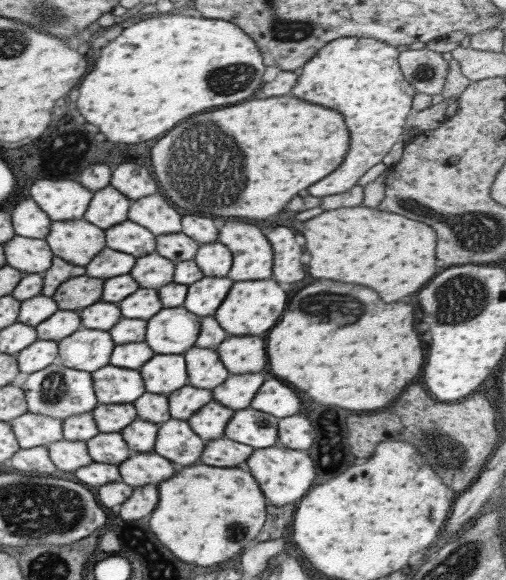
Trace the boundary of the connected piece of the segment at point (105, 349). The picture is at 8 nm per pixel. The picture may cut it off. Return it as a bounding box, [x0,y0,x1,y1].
[57,327,113,372]

